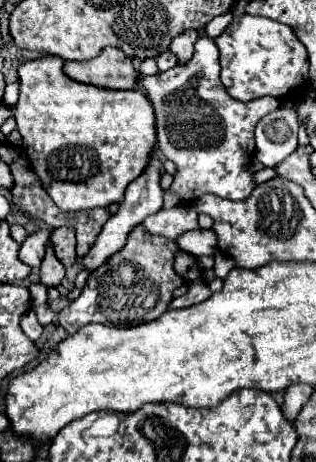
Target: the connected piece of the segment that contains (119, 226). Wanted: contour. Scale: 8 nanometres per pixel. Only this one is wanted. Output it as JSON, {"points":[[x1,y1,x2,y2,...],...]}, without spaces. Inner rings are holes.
{"points":[[153,155,153,159,149,161,149,167,143,171,143,175,139,179,135,179,129,187,127,187,127,193,125,193,125,199,119,207,119,211,103,225,103,231,99,233,95,245,89,249,89,253,83,257,83,269,89,269,89,271,95,271,99,265,105,263,107,257,111,257,113,253,117,253,125,241,127,241,127,233,137,225,141,223,145,217,149,217,149,213,157,213,163,209,163,189,159,187,159,167,161,167,161,161]]}

